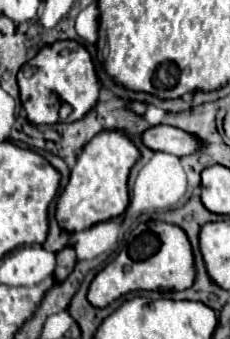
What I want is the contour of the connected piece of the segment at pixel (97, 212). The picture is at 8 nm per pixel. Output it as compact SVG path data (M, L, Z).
M103 130L103 134L91 138L79 154L79 160L71 170L71 180L57 200L55 214L59 226L67 232L79 232L97 222L121 216L129 204L129 172L139 158L139 148L123 130Z

